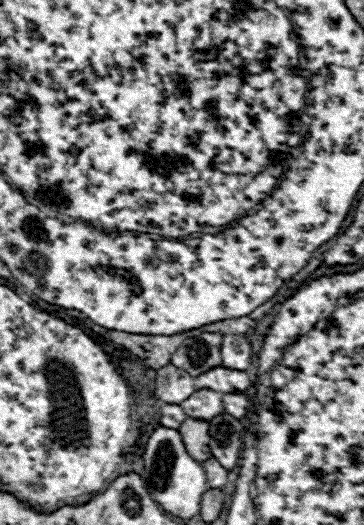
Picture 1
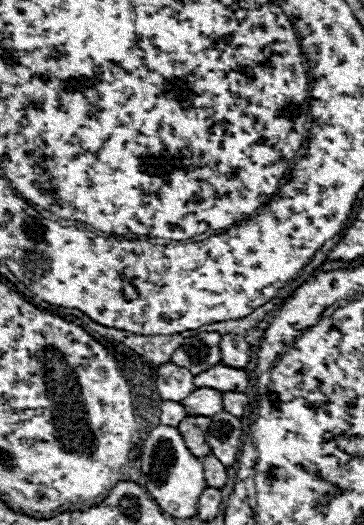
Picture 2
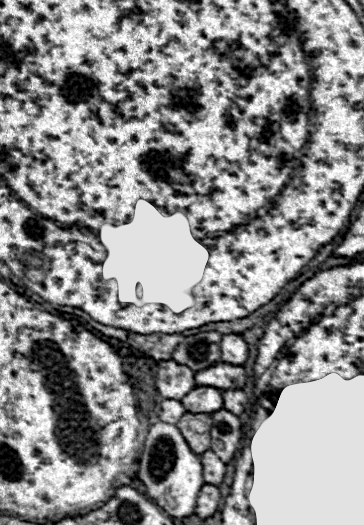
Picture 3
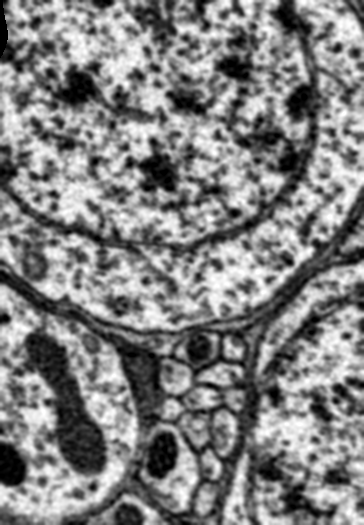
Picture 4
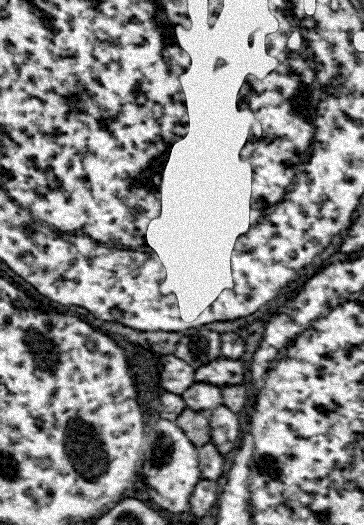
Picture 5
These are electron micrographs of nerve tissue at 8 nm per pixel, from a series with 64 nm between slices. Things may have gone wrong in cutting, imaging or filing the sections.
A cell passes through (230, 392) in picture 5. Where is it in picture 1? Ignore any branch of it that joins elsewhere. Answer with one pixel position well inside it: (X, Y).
(237, 404)

